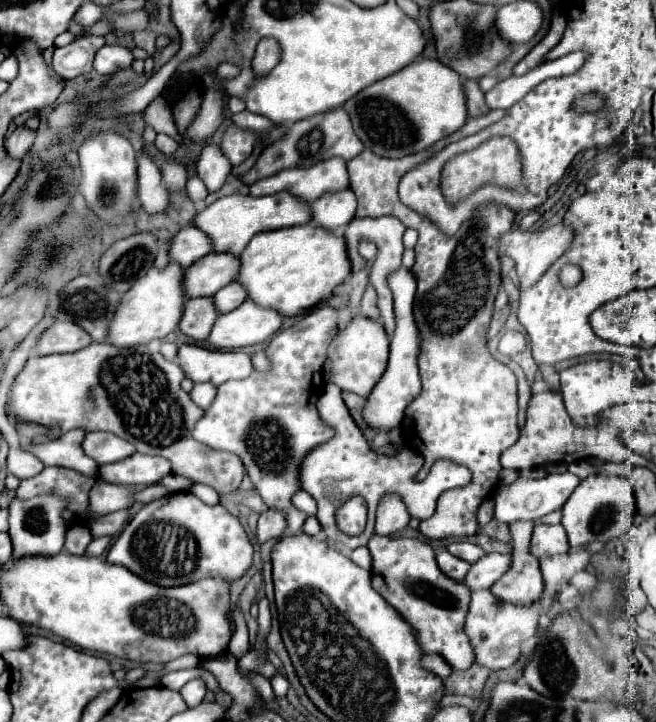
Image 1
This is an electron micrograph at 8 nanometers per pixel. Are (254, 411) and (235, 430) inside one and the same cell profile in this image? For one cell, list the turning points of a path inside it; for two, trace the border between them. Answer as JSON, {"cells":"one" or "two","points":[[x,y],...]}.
{"cells":"one","points":[[245,420]]}

